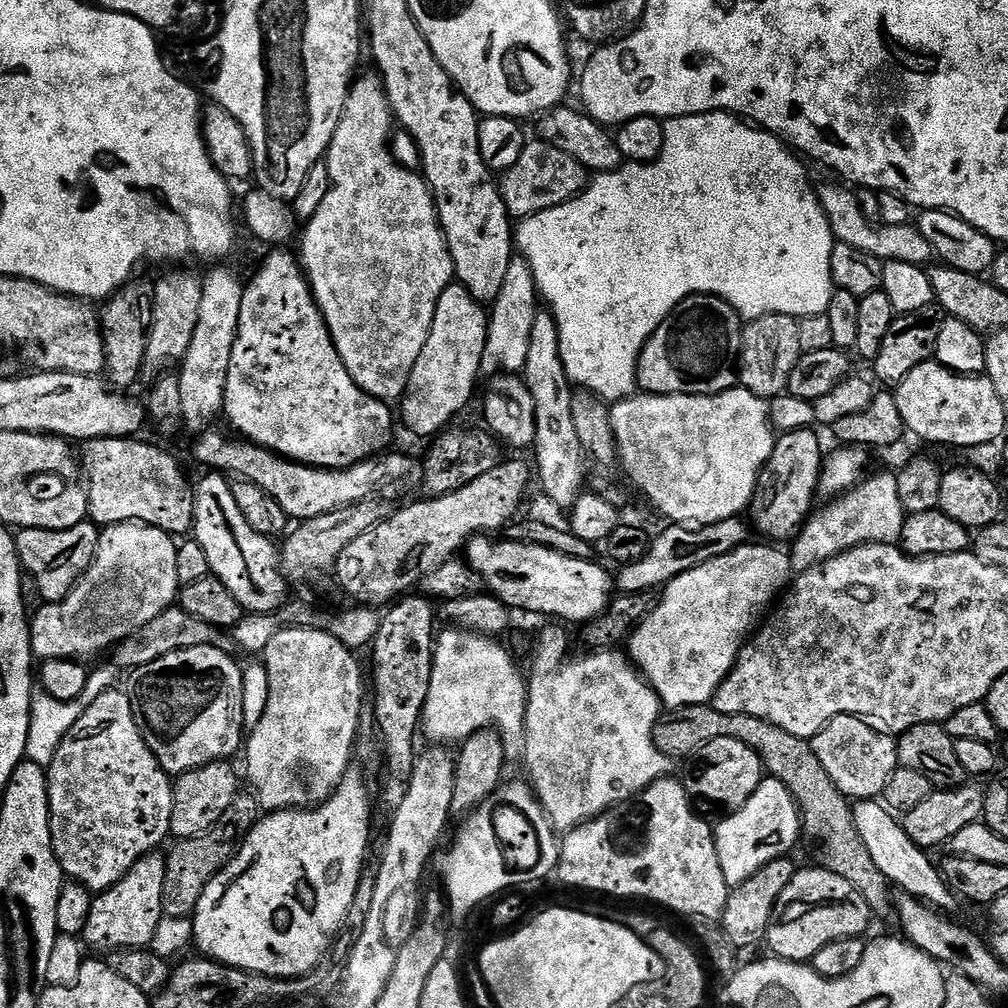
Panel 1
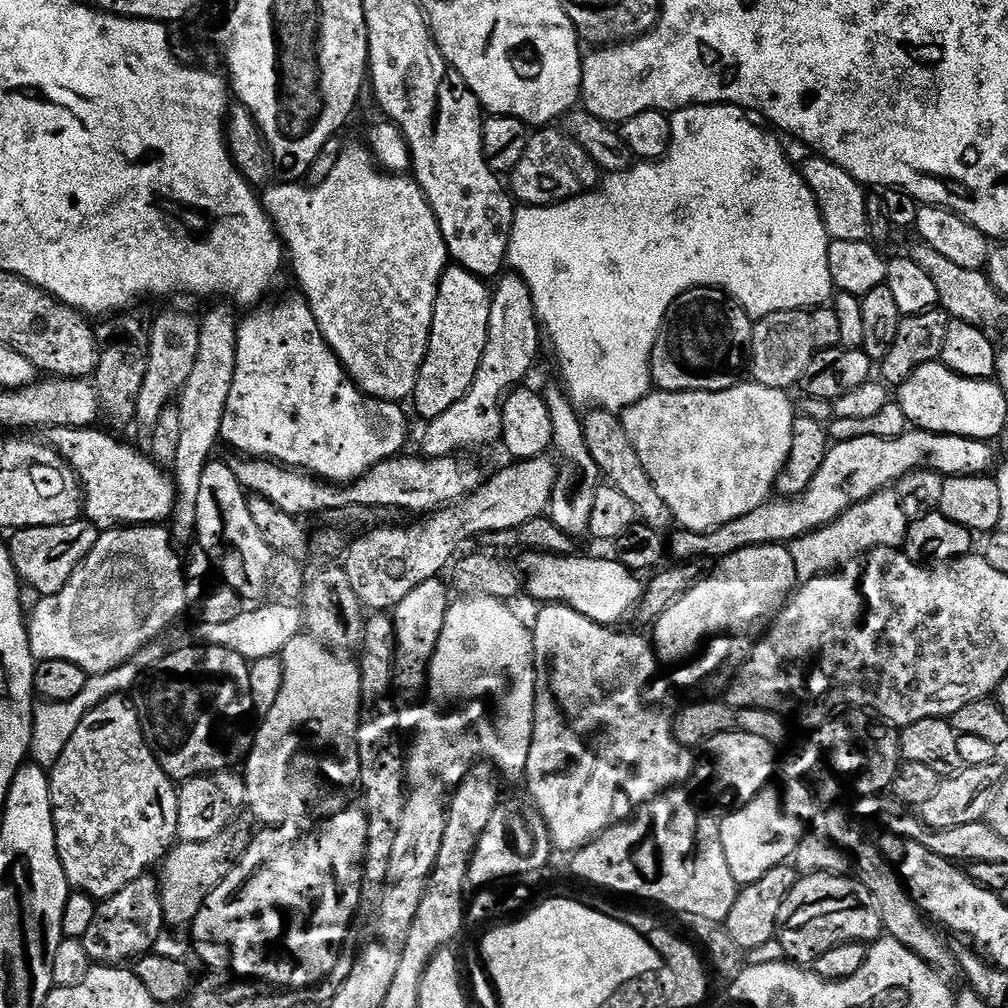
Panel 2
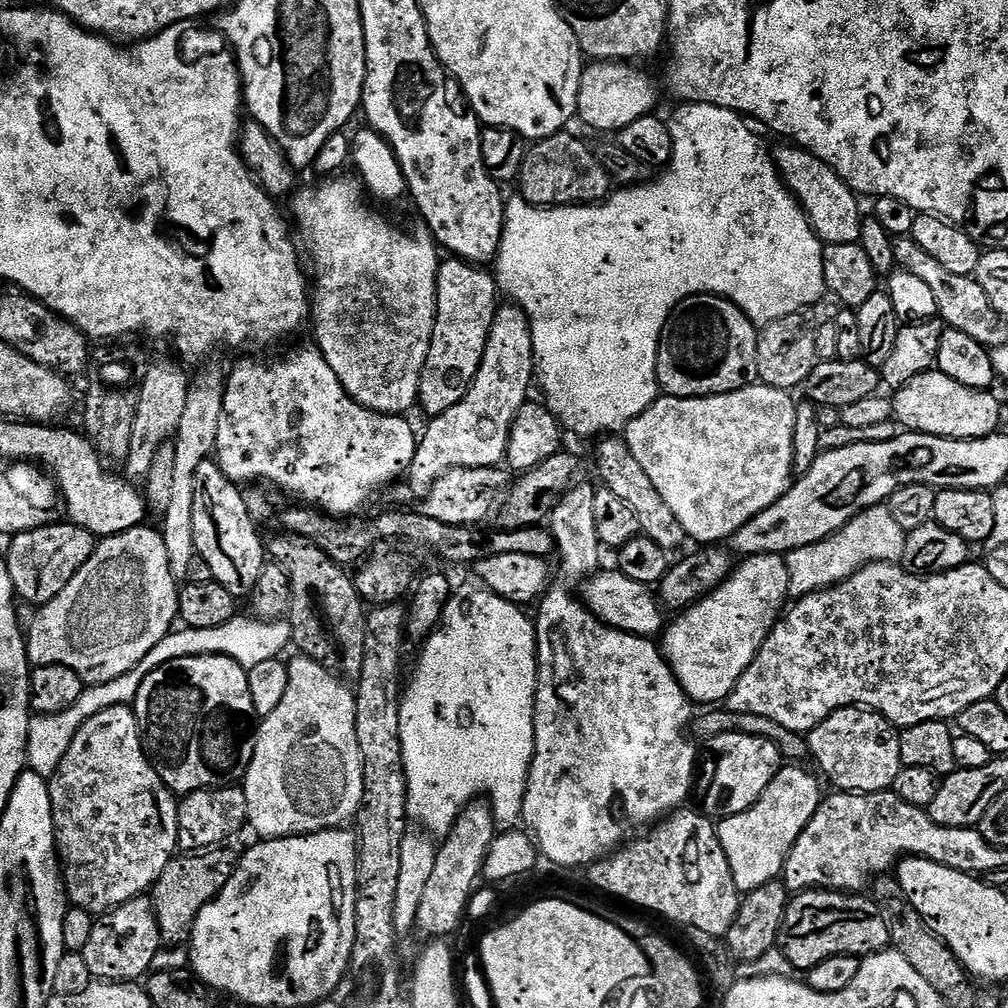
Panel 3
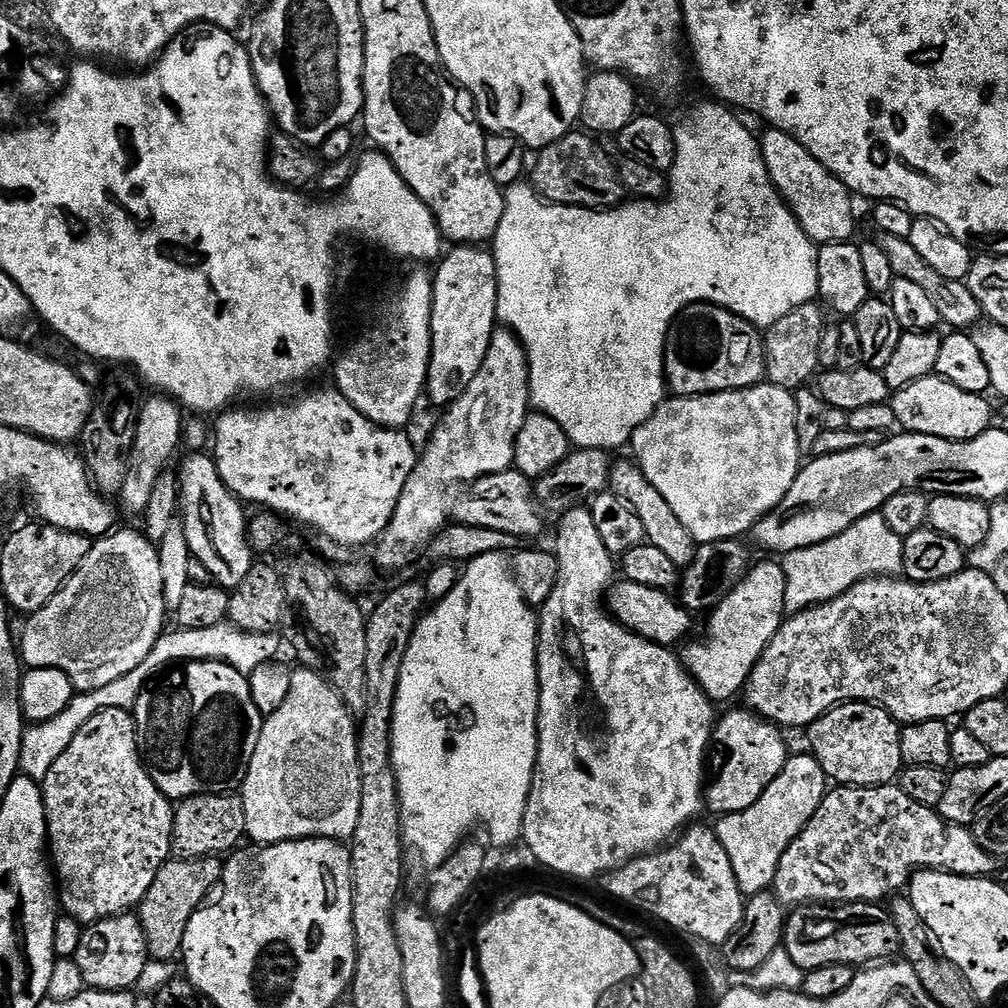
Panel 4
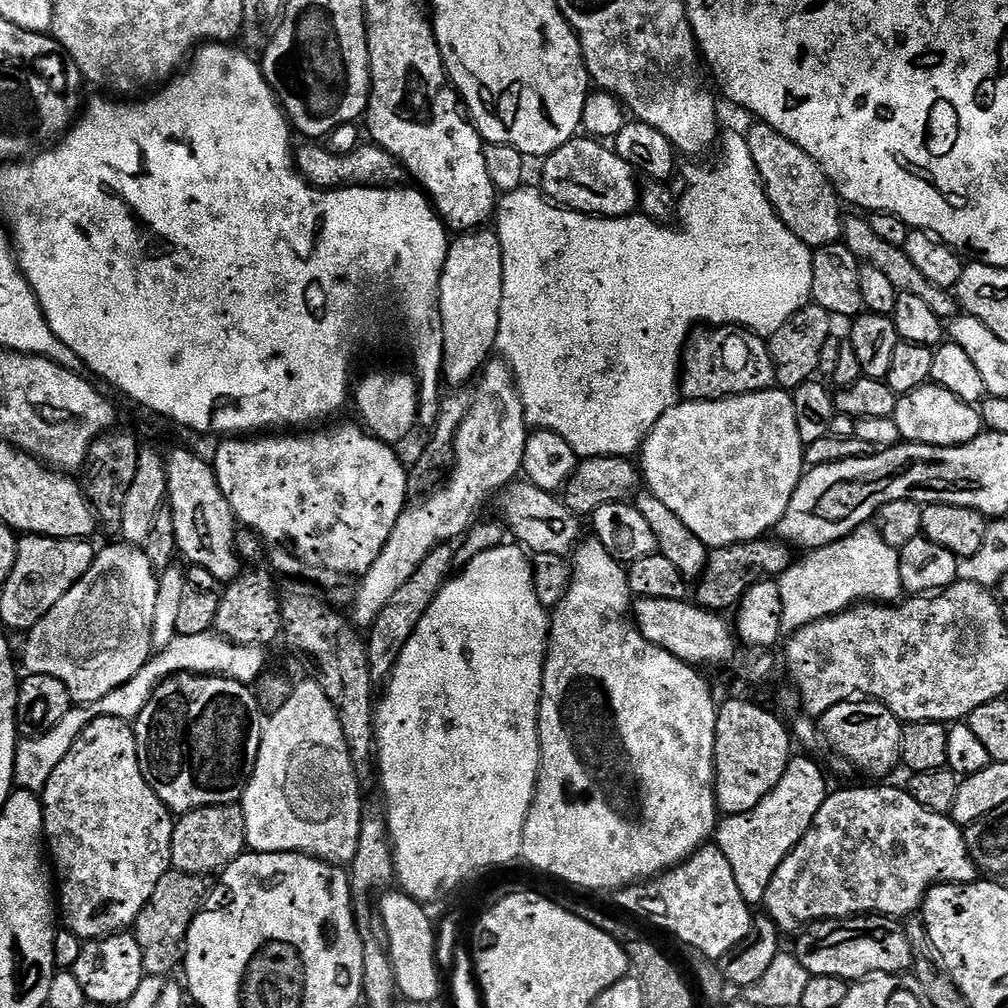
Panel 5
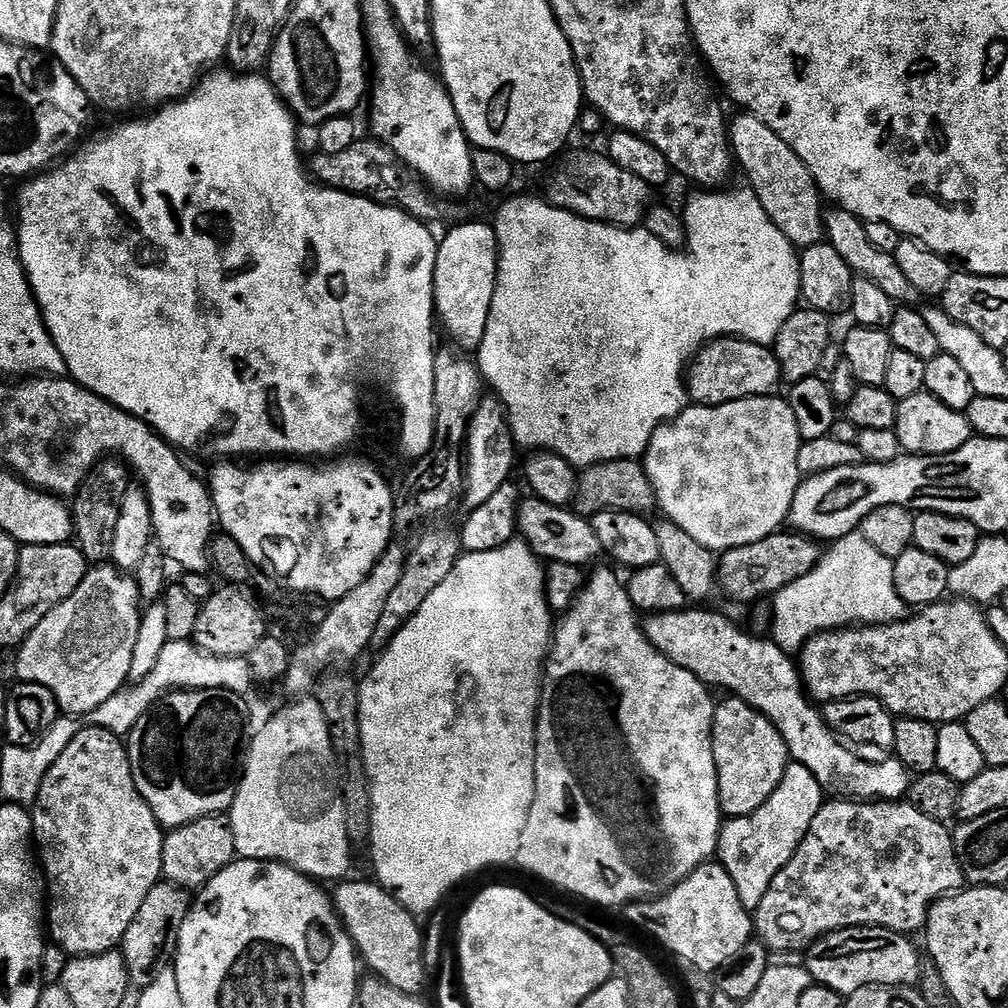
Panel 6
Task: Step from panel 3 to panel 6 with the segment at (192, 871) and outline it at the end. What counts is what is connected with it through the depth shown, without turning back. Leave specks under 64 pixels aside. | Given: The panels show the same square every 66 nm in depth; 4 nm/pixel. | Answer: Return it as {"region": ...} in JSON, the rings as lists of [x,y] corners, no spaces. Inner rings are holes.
{"region":[[[158,882],[146,896],[146,902],[142,904],[134,922],[130,924],[130,930],[126,930],[122,941],[122,951],[127,962],[129,977],[140,986],[150,984],[154,979],[154,973],[164,971],[172,961],[175,961],[182,922],[186,922],[188,911],[194,903],[189,889],[180,888],[171,882]]]}

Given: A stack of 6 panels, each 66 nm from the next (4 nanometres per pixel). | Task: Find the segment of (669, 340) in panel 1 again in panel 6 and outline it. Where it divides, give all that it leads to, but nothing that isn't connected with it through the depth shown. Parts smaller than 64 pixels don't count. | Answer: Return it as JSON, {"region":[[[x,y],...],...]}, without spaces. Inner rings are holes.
{"region":[[[721,338],[712,341],[711,344],[707,345],[701,351],[698,359],[694,364],[694,372],[696,368],[696,385],[693,383],[690,388],[690,396],[696,404],[725,404],[726,402],[734,402],[735,400],[741,400],[742,398],[750,398],[751,396],[770,396],[779,393],[780,380],[782,381],[782,361],[779,356],[776,355],[775,351],[769,345],[766,344],[756,344],[752,340],[745,340],[743,338]]]}

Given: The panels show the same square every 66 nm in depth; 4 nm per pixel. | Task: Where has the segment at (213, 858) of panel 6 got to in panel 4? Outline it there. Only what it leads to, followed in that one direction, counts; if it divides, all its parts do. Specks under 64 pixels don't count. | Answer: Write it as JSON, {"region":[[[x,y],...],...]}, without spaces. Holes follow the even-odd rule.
{"region":[[[213,794],[192,796],[181,800],[174,808],[176,817],[172,827],[172,851],[186,860],[216,858],[219,852],[228,852],[246,836],[246,810],[240,794]]]}

